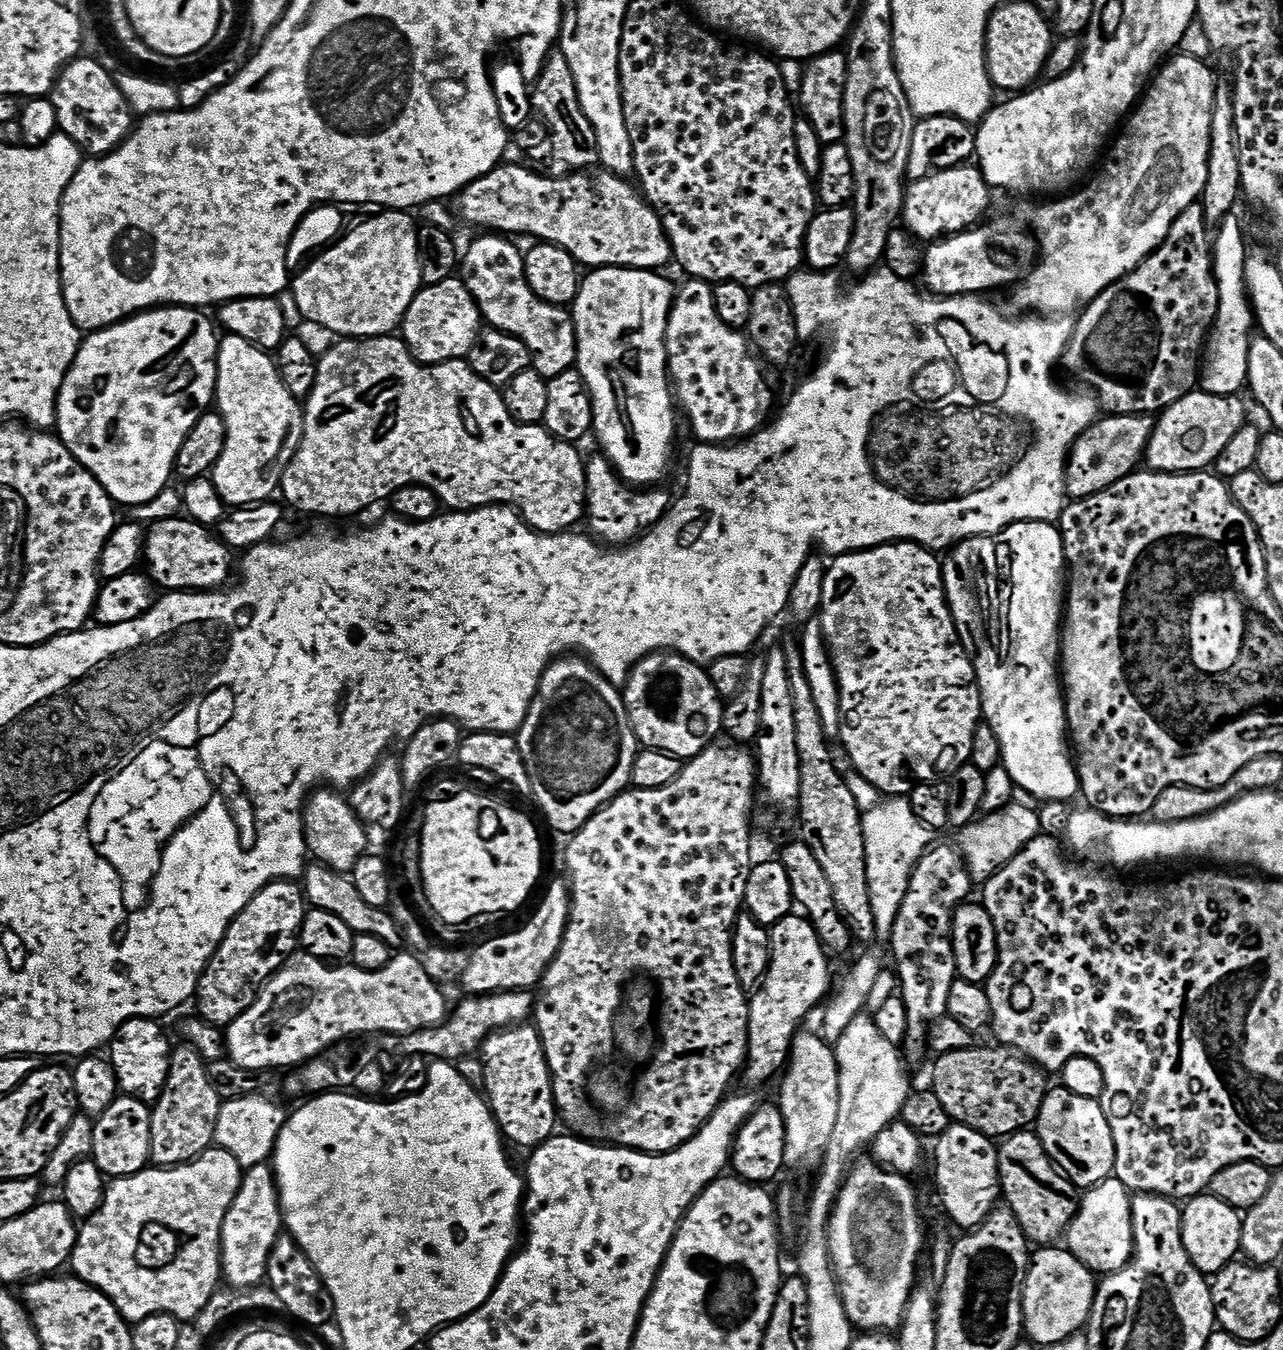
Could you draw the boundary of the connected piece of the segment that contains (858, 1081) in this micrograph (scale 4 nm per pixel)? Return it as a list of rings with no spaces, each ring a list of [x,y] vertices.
[[[861,1014],[856,1016],[854,1022],[850,1022],[850,1026],[846,1026],[845,1033],[842,1034],[842,1038],[838,1040],[834,1047],[836,1049],[836,1061],[838,1062],[838,1122],[834,1122],[834,1134],[830,1134],[830,1142],[828,1143],[828,1148],[824,1151],[824,1158],[820,1166],[822,1168],[820,1170],[820,1178],[816,1182],[816,1201],[812,1204],[812,1214],[808,1218],[808,1229],[804,1232],[804,1236],[808,1240],[804,1240],[800,1244],[801,1266],[804,1268],[826,1268],[826,1270],[832,1268],[832,1255],[830,1254],[830,1246],[828,1245],[828,1223],[832,1217],[832,1211],[836,1205],[838,1194],[844,1185],[844,1180],[848,1177],[849,1172],[852,1171],[854,1165],[857,1163],[858,1157],[856,1157],[856,1155],[858,1155],[863,1148],[867,1149],[872,1141],[878,1138],[878,1134],[882,1134],[882,1130],[886,1130],[886,1126],[890,1126],[895,1120],[900,1119],[900,1111],[904,1109],[908,1101],[908,1095],[914,1090],[914,1084],[912,1084],[911,1078],[908,1077],[907,1066],[909,1067],[909,1065],[906,1063],[901,1049],[894,1042],[888,1041],[888,1039],[883,1036],[881,1031],[878,1030],[875,1019],[873,1019],[871,1015]]]

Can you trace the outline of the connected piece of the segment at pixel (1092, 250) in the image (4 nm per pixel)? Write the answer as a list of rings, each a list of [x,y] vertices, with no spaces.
[[[1183,54],[1173,55],[1171,59],[1169,59],[1167,63],[1153,75],[1144,95],[1140,97],[1134,111],[1127,117],[1122,131],[1115,137],[1114,143],[1111,145],[1110,151],[1107,153],[1107,156],[1109,155],[1108,161],[1106,161],[1107,156],[1103,161],[1103,164],[1105,163],[1104,177],[1102,177],[1101,180],[1094,181],[1089,188],[1081,187],[1079,190],[1073,191],[1071,194],[1064,194],[1059,198],[1052,198],[1047,202],[1041,203],[1044,205],[1033,214],[1033,229],[1031,228],[1031,231],[1034,233],[1034,239],[1038,245],[1038,263],[1023,280],[1019,281],[1018,287],[1015,289],[1015,291],[1017,290],[1016,300],[1022,307],[1024,307],[1024,310],[1031,310],[1036,314],[1075,313],[1081,306],[1089,304],[1095,296],[1102,294],[1114,282],[1118,282],[1122,279],[1127,272],[1133,272],[1153,250],[1165,243],[1168,236],[1172,233],[1174,222],[1178,222],[1180,215],[1183,214],[1191,204],[1197,203],[1197,201],[1203,197],[1206,178],[1208,177],[1210,122],[1212,121],[1214,94],[1216,93],[1216,86],[1218,83],[1217,77],[1212,77],[1212,72],[1207,66],[1208,64],[1205,63],[1205,61],[1199,60],[1196,57],[1190,57]]]

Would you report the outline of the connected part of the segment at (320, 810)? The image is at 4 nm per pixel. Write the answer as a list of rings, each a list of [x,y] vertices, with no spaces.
[[[316,790],[309,795],[304,805],[304,837],[308,843],[308,851],[325,868],[333,868],[335,872],[351,874],[354,866],[369,851],[368,848],[369,829],[358,818],[358,814],[348,804],[347,795],[336,790]]]

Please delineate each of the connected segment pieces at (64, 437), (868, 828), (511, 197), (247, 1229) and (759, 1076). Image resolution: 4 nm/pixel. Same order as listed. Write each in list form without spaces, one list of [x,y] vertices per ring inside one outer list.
[[[161,306],[146,312],[137,312],[127,320],[121,320],[118,324],[111,324],[109,328],[101,328],[99,332],[83,337],[78,354],[74,358],[74,362],[62,382],[62,390],[58,394],[55,431],[61,442],[72,451],[74,458],[78,458],[78,462],[83,464],[86,470],[90,470],[90,474],[94,474],[94,478],[98,478],[101,486],[108,491],[108,497],[117,505],[148,504],[163,494],[164,487],[174,480],[178,450],[182,450],[190,430],[194,430],[194,422],[198,422],[198,418],[202,418],[202,414],[213,407],[216,398],[216,359],[221,337],[216,336],[217,325],[214,323],[213,317],[211,320],[208,315],[207,311],[199,308]]]
[[[884,798],[881,804],[864,812],[862,834],[866,842],[866,878],[870,886],[870,906],[874,910],[871,927],[884,942],[891,941],[894,920],[902,910],[902,898],[910,886],[912,872],[924,853],[934,843],[934,833],[914,814],[914,806],[906,798]]]
[[[501,163],[499,168],[490,170],[490,174],[470,182],[470,186],[466,186],[463,192],[459,193],[459,219],[461,216],[468,224],[478,224],[484,227],[481,229],[490,229],[498,234],[521,232],[524,236],[536,236],[532,238],[537,241],[557,244],[565,248],[580,265],[588,270],[613,266],[664,270],[668,263],[670,265],[673,263],[672,243],[668,241],[660,214],[641,195],[631,179],[603,166],[583,172],[570,172],[567,176],[553,176],[541,174],[532,166],[523,168],[520,164],[508,163]]]
[[[267,1163],[247,1169],[238,1186],[238,1194],[234,1194],[234,1202],[230,1202],[230,1210],[226,1210],[226,1218],[222,1222],[220,1267],[223,1279],[227,1283],[229,1280],[236,1290],[261,1287],[268,1274],[271,1251],[283,1228],[284,1215],[280,1212],[275,1167]]]
[[[793,914],[782,918],[782,922],[771,925],[770,935],[770,966],[748,1002],[748,1062],[742,1076],[752,1084],[764,1084],[771,1076],[776,1078],[783,1073],[792,1054],[792,1040],[801,1031],[800,1023],[825,1003],[832,984],[829,953],[807,916]]]

